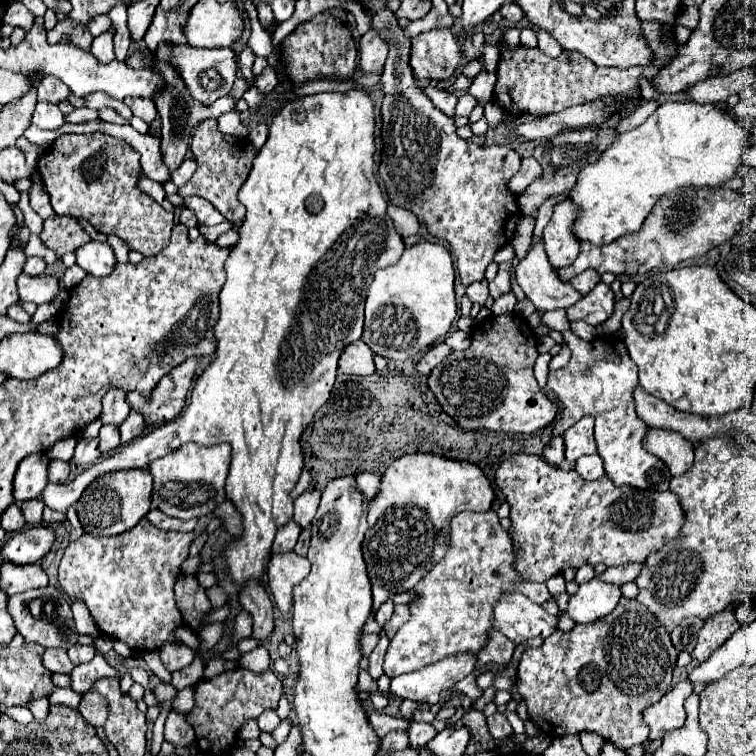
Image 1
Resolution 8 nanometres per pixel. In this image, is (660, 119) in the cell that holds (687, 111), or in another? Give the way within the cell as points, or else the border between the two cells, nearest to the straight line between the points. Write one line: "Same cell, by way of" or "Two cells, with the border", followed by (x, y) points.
Same cell, by way of (673, 120)

